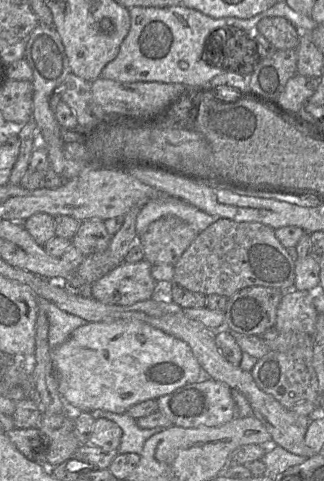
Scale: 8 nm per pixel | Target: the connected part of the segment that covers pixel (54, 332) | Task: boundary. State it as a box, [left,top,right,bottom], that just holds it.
[46,304,88,349]

